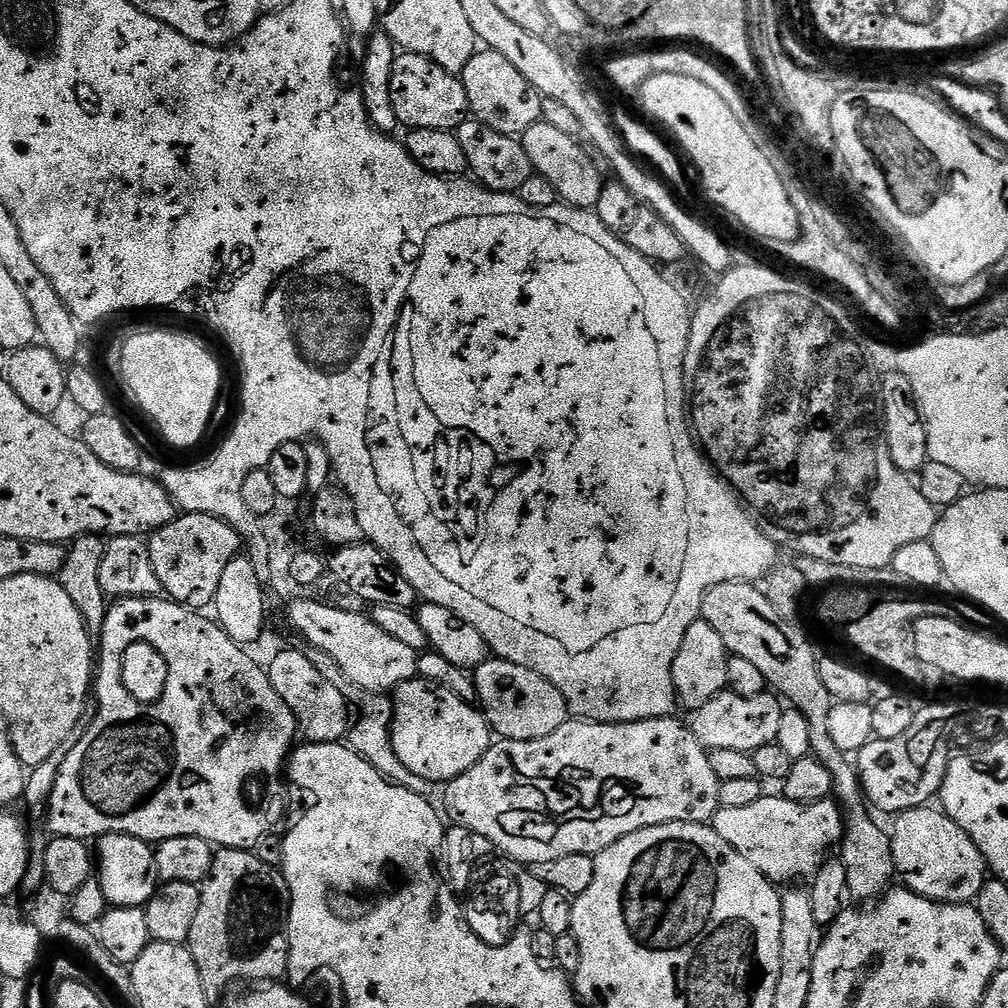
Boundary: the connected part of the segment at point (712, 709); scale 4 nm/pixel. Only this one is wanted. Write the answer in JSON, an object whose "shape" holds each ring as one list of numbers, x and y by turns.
{"shape":[[725,690,714,694,714,698,706,702,706,706,695,709,693,716,696,717,690,720,690,727,694,738,698,738,703,748,738,750,751,754,762,746,776,743,783,713,781,701,767,691,752,698,744,698,742,694]]}

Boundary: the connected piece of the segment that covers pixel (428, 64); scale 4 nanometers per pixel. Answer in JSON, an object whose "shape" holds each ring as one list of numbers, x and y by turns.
{"shape":[[413,52,397,55,390,78,390,102,405,129,455,129,468,112,464,81,459,75,442,70,434,61]]}

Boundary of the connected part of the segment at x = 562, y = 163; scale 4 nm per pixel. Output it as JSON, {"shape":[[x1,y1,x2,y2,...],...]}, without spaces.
{"shape":[[543,122,530,126,522,134,526,158,530,158,535,175,546,178,546,182,554,186,557,197,568,207,592,210,595,209,606,180,600,177,600,168,595,164,597,161,590,155,589,149,583,143,580,145,580,142,577,137,562,134,562,130]]}

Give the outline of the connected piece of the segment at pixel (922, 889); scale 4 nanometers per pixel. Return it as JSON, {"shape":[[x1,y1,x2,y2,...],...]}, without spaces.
{"shape":[[925,806,922,808,911,808,899,813,890,827,892,837,892,853,894,854,894,866,897,873,902,877,903,887,911,888,920,896,931,900,937,900,943,904,972,904,976,896,982,890,984,881,989,879,990,869,984,860,984,855,974,846,970,834,958,826,939,807]]}

